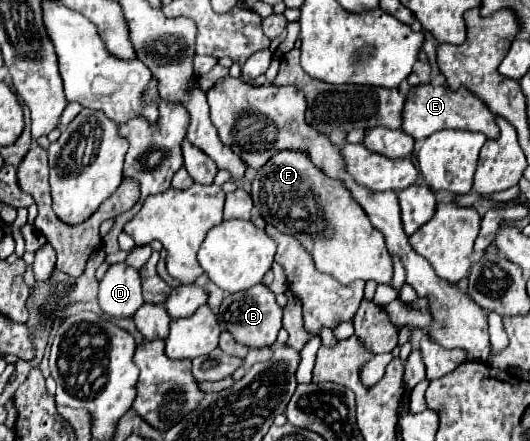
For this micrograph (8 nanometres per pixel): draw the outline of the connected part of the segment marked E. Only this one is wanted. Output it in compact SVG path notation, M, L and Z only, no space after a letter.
M419 84L413 86L407 94L403 116L401 116L401 128L415 138L415 142L425 140L437 130L443 128L459 128L459 130L471 130L471 132L483 132L487 138L497 138L499 128L495 124L495 116L489 112L489 108L469 90L459 88L451 90L447 86L433 86L433 84Z

